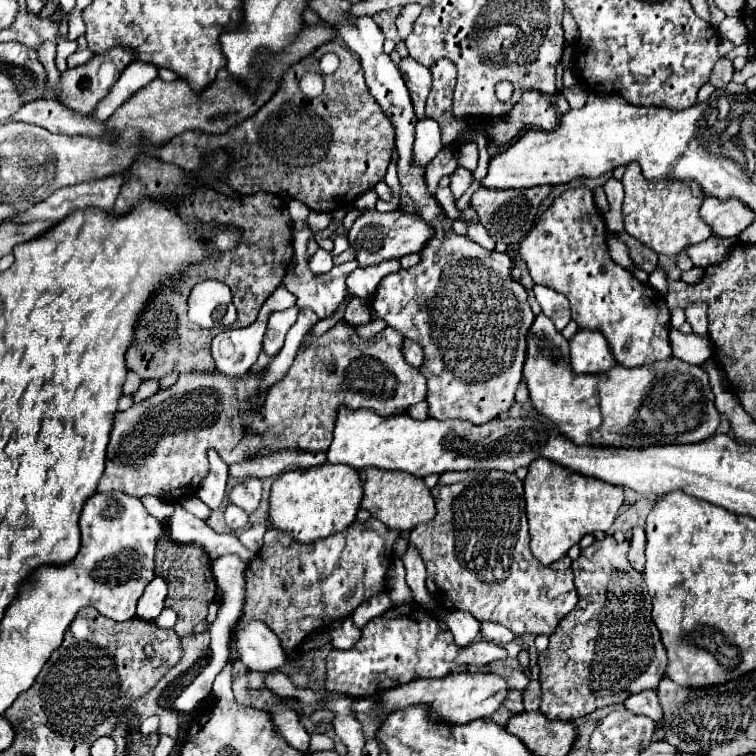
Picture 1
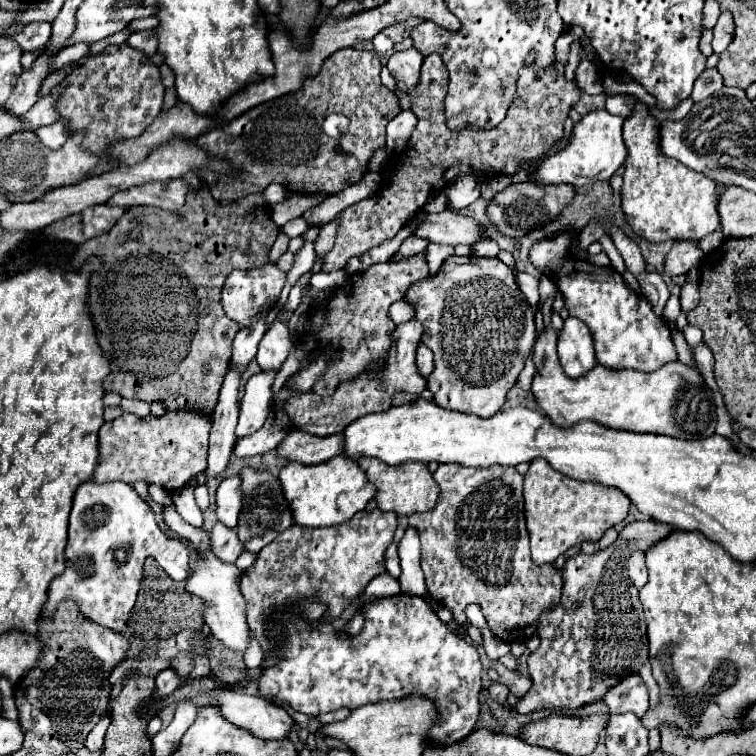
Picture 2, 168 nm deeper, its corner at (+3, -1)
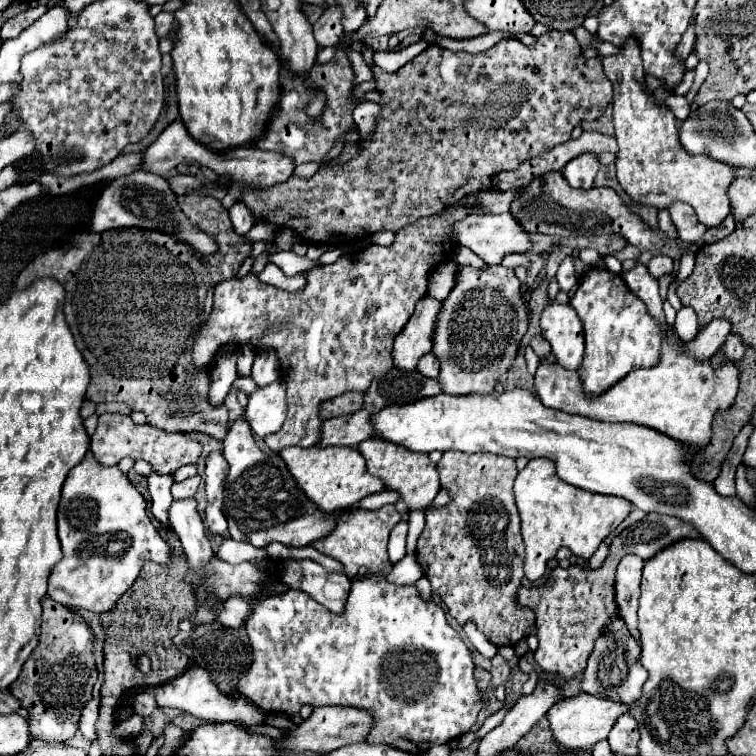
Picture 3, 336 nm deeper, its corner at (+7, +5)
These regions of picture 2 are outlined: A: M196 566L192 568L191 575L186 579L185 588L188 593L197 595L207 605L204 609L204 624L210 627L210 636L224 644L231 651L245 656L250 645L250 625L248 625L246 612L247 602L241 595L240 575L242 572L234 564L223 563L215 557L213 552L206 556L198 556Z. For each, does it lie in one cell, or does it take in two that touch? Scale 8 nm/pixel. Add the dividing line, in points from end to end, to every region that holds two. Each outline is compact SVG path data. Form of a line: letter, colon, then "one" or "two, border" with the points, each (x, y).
A: one

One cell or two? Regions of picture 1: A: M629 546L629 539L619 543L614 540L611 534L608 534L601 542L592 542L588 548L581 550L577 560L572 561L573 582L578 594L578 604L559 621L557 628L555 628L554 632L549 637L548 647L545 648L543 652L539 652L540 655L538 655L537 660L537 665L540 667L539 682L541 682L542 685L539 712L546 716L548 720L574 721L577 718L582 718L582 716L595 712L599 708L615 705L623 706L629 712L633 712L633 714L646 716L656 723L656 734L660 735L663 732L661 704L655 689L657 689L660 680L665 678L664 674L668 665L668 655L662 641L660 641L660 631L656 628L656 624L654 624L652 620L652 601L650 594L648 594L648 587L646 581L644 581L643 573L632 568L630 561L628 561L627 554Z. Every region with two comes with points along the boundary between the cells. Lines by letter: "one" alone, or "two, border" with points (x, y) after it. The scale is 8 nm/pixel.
A: two, border (654, 690), (647, 688), (634, 693), (622, 705)

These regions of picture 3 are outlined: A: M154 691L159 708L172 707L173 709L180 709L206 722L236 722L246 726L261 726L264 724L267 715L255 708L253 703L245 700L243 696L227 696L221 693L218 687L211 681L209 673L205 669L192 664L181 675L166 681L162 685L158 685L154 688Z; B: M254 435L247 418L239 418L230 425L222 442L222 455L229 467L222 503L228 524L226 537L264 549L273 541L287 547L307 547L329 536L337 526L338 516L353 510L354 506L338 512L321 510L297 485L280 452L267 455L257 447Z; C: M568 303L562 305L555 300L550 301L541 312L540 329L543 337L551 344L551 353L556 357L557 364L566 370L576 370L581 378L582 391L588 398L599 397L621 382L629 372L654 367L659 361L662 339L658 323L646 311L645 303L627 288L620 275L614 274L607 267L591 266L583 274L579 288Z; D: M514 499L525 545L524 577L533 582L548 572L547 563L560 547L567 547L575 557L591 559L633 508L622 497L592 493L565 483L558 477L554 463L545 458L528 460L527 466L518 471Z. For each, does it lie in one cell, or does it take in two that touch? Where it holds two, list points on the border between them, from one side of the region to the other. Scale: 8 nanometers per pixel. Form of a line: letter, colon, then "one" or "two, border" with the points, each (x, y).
A: one
B: one
C: two, border (569, 303), (579, 317), (583, 328), (583, 356), (580, 364), (575, 369)
D: one

